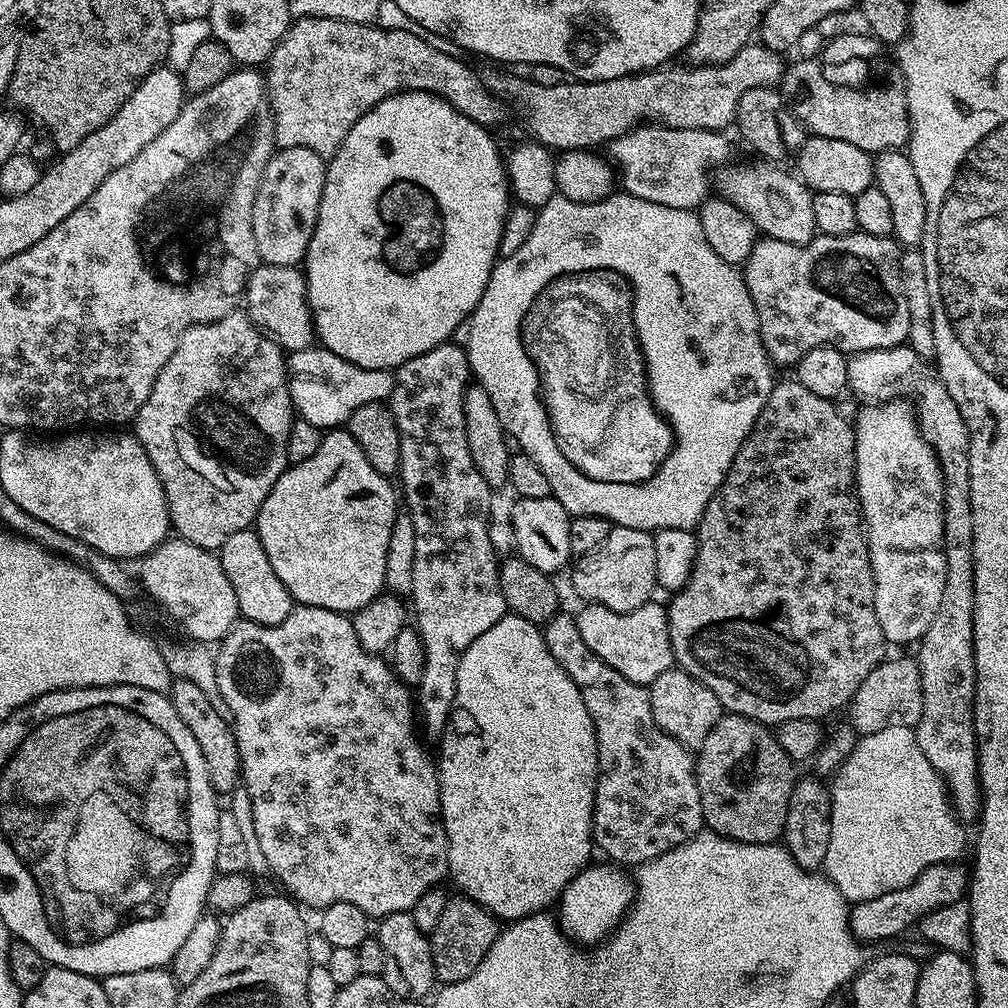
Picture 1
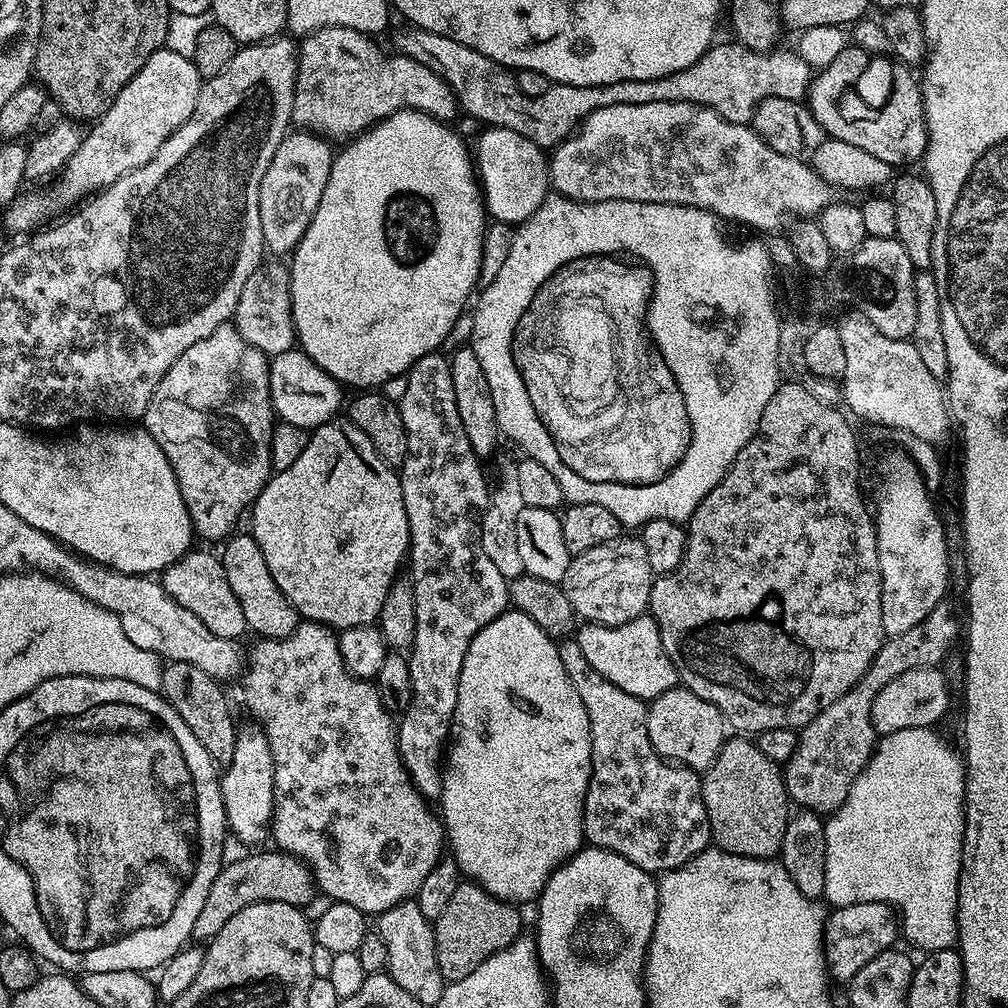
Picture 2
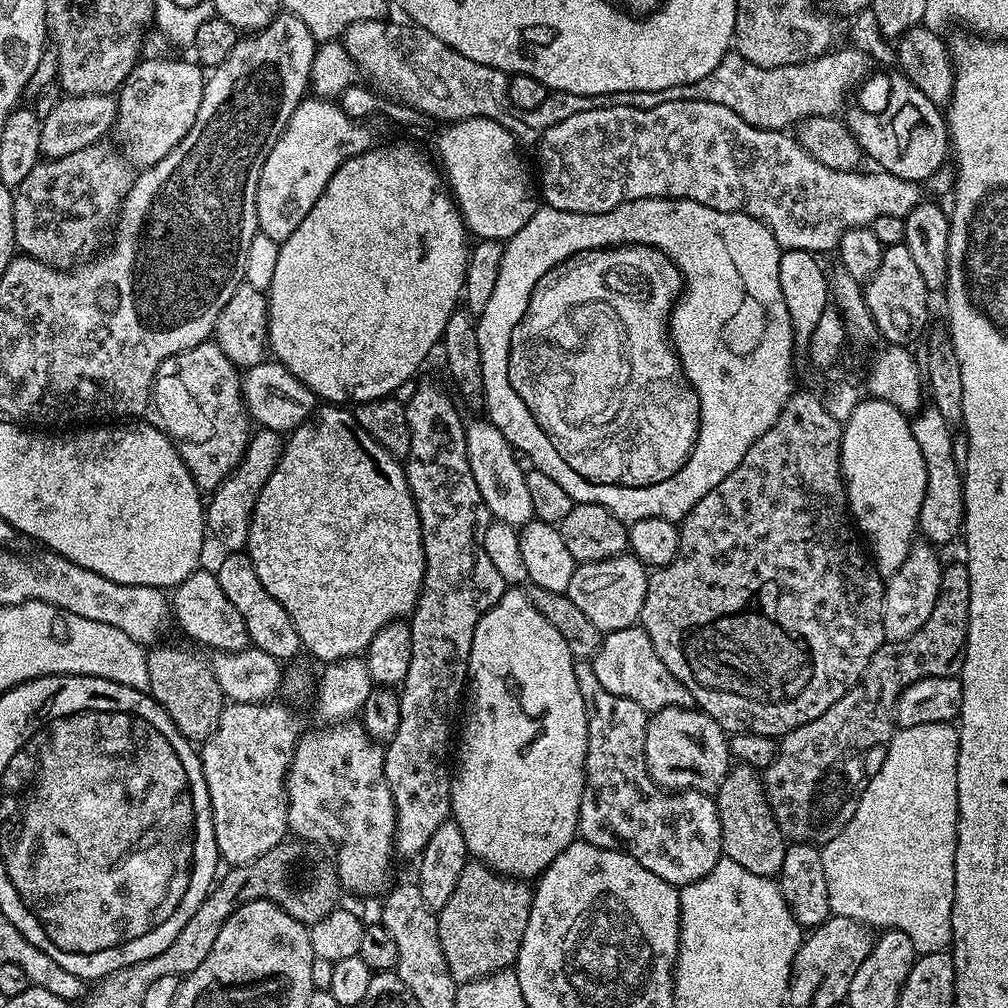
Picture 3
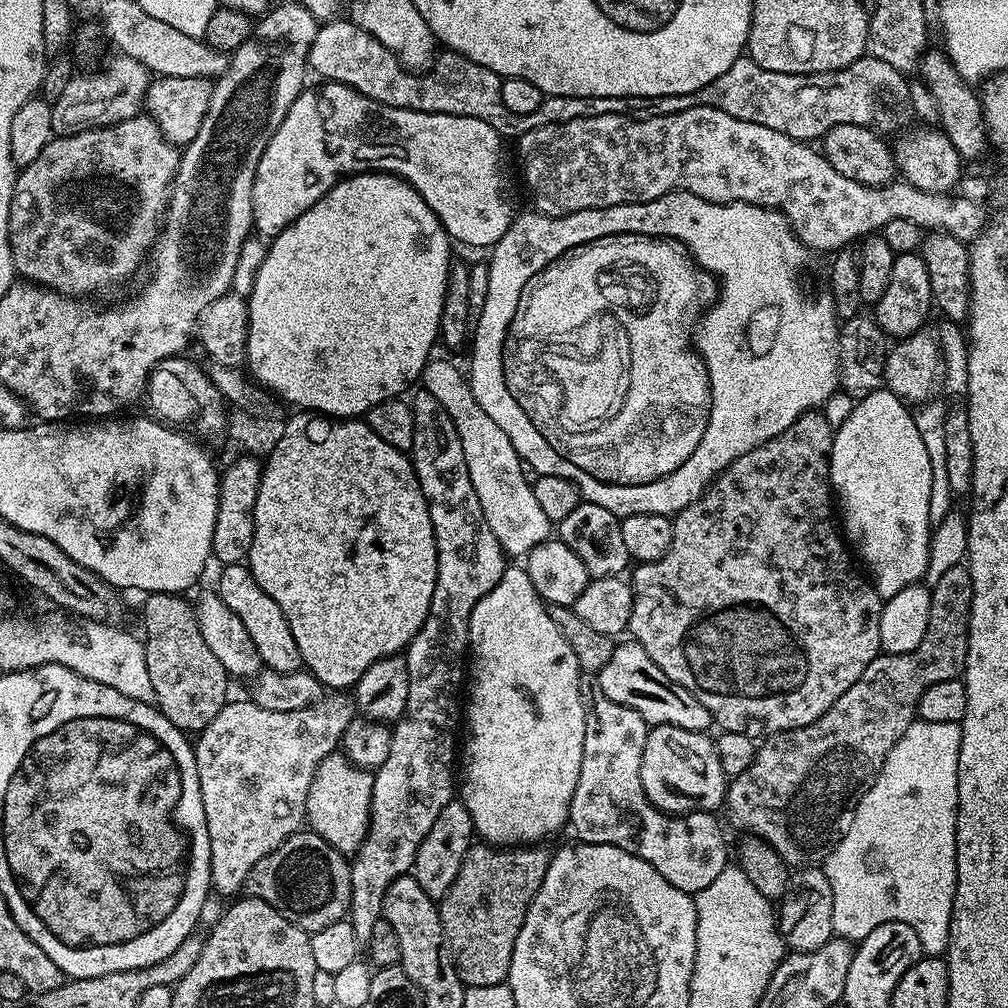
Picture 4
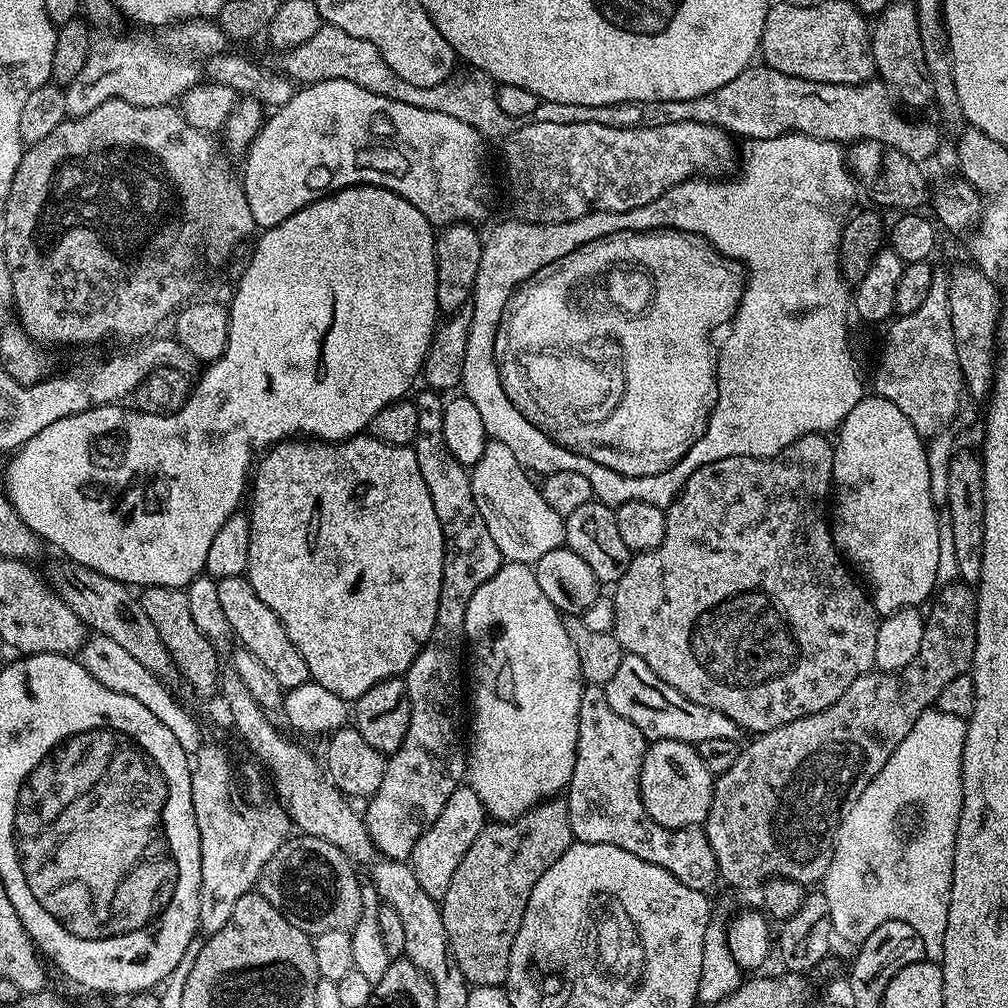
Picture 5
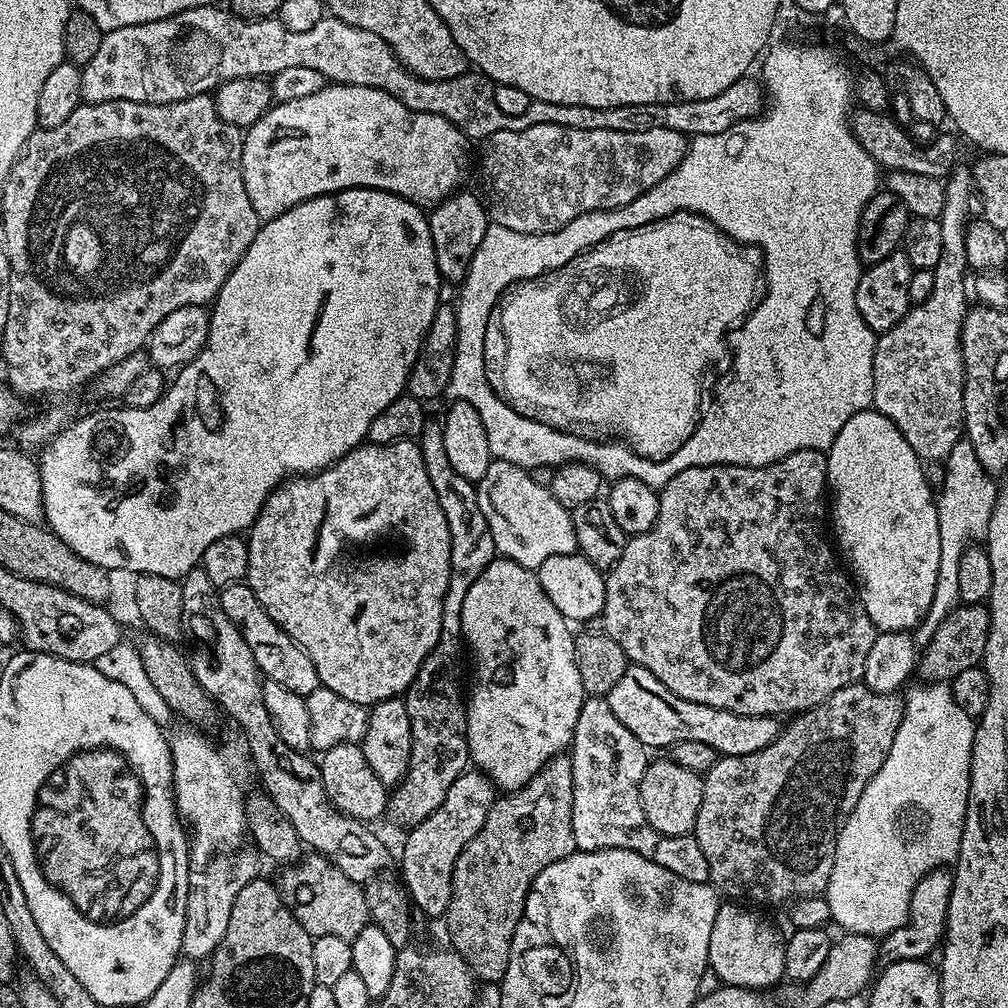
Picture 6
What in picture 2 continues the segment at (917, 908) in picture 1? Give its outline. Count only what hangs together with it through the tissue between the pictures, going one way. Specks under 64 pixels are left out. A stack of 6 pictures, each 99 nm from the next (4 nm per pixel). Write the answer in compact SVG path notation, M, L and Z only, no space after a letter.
M858 902L854 906L832 908L824 922L824 963L833 981L847 982L866 966L866 962L878 958L898 940L898 913L882 902Z

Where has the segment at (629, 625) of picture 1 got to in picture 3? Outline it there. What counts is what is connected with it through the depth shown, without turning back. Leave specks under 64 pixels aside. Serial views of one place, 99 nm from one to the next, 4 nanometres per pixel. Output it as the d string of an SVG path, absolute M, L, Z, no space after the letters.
M639 626L623 628L607 633L600 641L600 649L591 661L594 674L610 694L618 694L622 698L630 698L638 702L644 711L651 714L663 708L691 708L694 701L690 690L666 670L666 662L658 658L658 650L654 650L654 642Z

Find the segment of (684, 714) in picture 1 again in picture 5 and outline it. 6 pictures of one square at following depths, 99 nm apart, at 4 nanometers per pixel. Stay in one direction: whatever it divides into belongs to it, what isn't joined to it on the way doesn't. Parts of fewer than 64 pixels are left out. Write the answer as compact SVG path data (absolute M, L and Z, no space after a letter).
M653 740L648 745L640 771L640 797L646 814L658 826L694 828L710 814L714 777L698 758L695 744L681 740Z

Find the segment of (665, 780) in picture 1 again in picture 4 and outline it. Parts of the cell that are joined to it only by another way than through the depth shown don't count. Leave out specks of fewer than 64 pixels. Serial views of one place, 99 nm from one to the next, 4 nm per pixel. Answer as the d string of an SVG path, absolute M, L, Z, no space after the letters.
M584 674L580 678L580 693L586 714L586 738L582 750L582 770L578 774L578 786L574 790L574 798L570 802L570 828L576 831L575 839L585 844L605 844L618 846L638 858L642 862L650 862L670 886L678 886L678 890L695 894L706 890L724 868L729 867L728 844L724 841L724 832L720 829L717 818L710 812L690 812L687 814L669 814L648 801L642 790L642 750L646 746L646 738L650 725L638 714L638 710L630 710L630 706L618 706L618 702L610 702L606 694L602 694L600 681L595 675Z

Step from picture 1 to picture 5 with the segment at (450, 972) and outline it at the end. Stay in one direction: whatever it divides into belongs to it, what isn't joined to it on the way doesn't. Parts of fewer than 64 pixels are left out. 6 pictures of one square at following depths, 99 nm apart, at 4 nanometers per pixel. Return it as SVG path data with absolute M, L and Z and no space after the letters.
M549 798L513 820L485 823L478 838L470 842L470 850L462 854L462 862L458 862L458 870L454 870L454 879L450 881L443 900L439 901L452 956L469 985L476 988L499 988L507 981L510 950L514 946L514 938L518 938L530 894L538 878L542 878L542 874L546 874L546 870L550 870L550 866L554 866L554 862L562 858L562 854L566 854L573 842L568 801L564 798Z

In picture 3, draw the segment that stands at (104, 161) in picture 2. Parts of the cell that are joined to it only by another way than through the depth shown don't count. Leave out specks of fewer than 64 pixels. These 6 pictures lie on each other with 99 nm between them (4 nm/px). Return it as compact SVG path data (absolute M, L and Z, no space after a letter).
M141 59L118 93L114 136L120 139L119 151L140 170L162 162L186 138L190 126L194 126L194 118L198 118L198 106L202 106L205 69L191 59L168 59Z

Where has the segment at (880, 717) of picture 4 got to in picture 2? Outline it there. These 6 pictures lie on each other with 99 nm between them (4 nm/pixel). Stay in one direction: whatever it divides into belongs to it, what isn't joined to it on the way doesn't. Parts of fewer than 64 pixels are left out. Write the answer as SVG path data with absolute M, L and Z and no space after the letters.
M951 598L940 600L938 606L934 606L922 622L918 622L918 626L906 630L906 634L887 637L874 662L870 662L866 674L862 674L857 684L842 694L838 702L830 702L822 714L799 729L794 754L782 768L789 801L797 809L831 814L844 805L854 778L858 778L861 770L868 765L868 759L878 743L878 733L872 721L872 707L874 698L878 698L878 690L882 690L886 682L894 682L894 678L906 670L943 665L959 636L961 639L961 609L960 612L956 609Z

